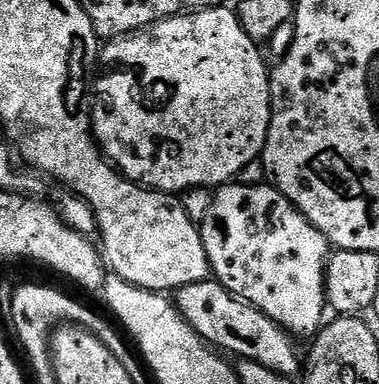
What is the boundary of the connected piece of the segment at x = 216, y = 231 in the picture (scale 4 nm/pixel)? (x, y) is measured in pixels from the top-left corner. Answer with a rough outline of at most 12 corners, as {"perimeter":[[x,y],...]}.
{"perimeter":[[269,183],[222,185],[212,276],[294,338],[326,320],[330,243]]}

